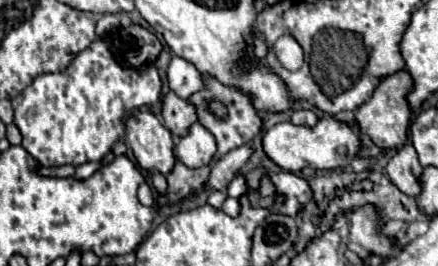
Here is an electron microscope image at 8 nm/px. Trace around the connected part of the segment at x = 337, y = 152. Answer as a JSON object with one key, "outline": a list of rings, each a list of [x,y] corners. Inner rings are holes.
{"outline":[[[335,118],[319,120],[315,128],[295,126],[293,122],[281,122],[275,124],[271,130],[267,130],[263,136],[263,152],[287,172],[299,172],[307,166],[317,170],[347,166],[353,160],[353,154],[357,154],[357,150],[359,150],[359,138],[355,128]]]}

